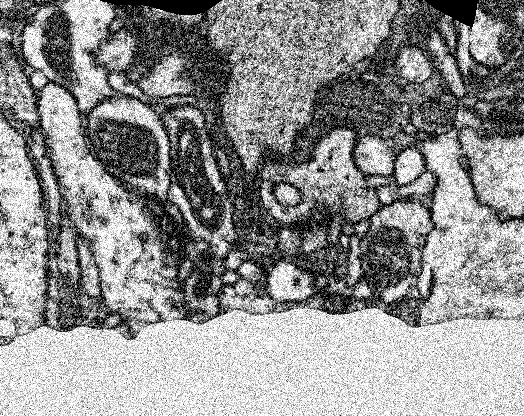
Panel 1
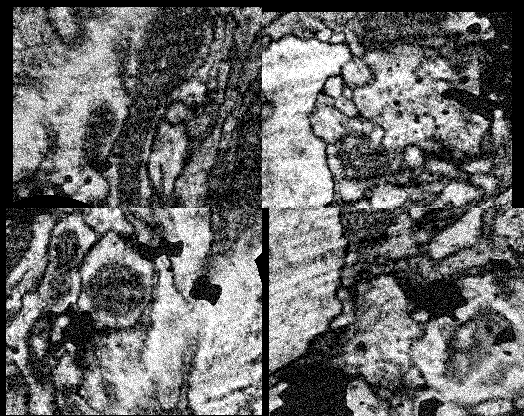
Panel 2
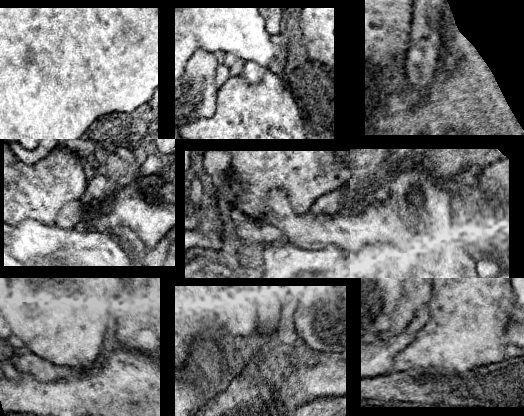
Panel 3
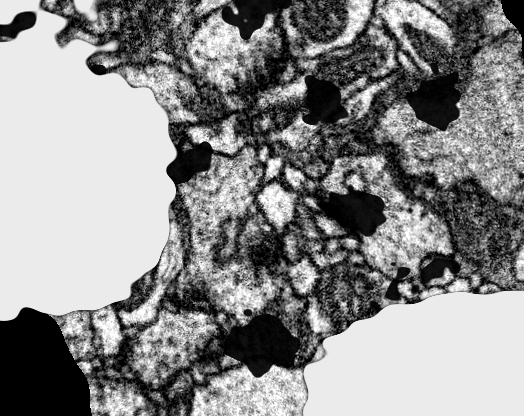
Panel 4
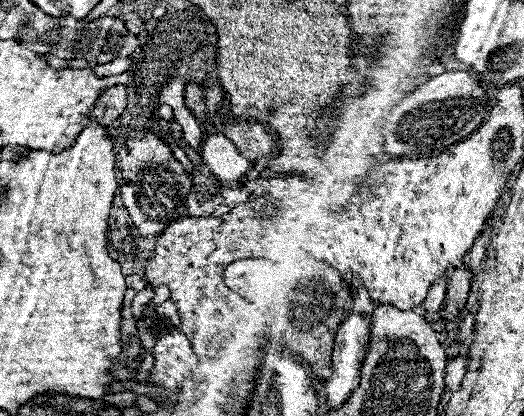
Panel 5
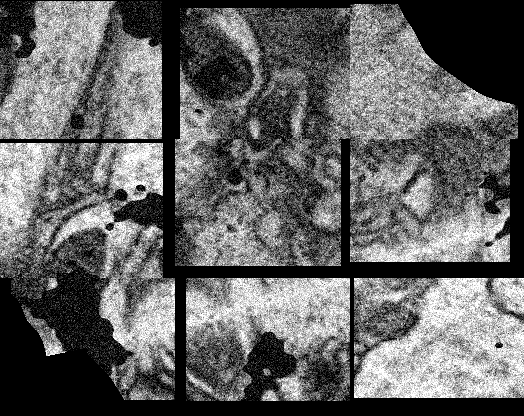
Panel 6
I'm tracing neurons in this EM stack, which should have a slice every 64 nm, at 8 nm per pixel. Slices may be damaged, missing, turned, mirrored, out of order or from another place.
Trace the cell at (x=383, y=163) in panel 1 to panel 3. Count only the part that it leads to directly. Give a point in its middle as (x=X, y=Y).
(x=251, y=72)

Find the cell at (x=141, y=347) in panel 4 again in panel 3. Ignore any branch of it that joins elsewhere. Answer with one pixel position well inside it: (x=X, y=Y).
(x=16, y=191)

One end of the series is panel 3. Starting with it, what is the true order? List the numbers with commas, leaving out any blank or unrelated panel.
3, 2, 4, 1, 6, 5

